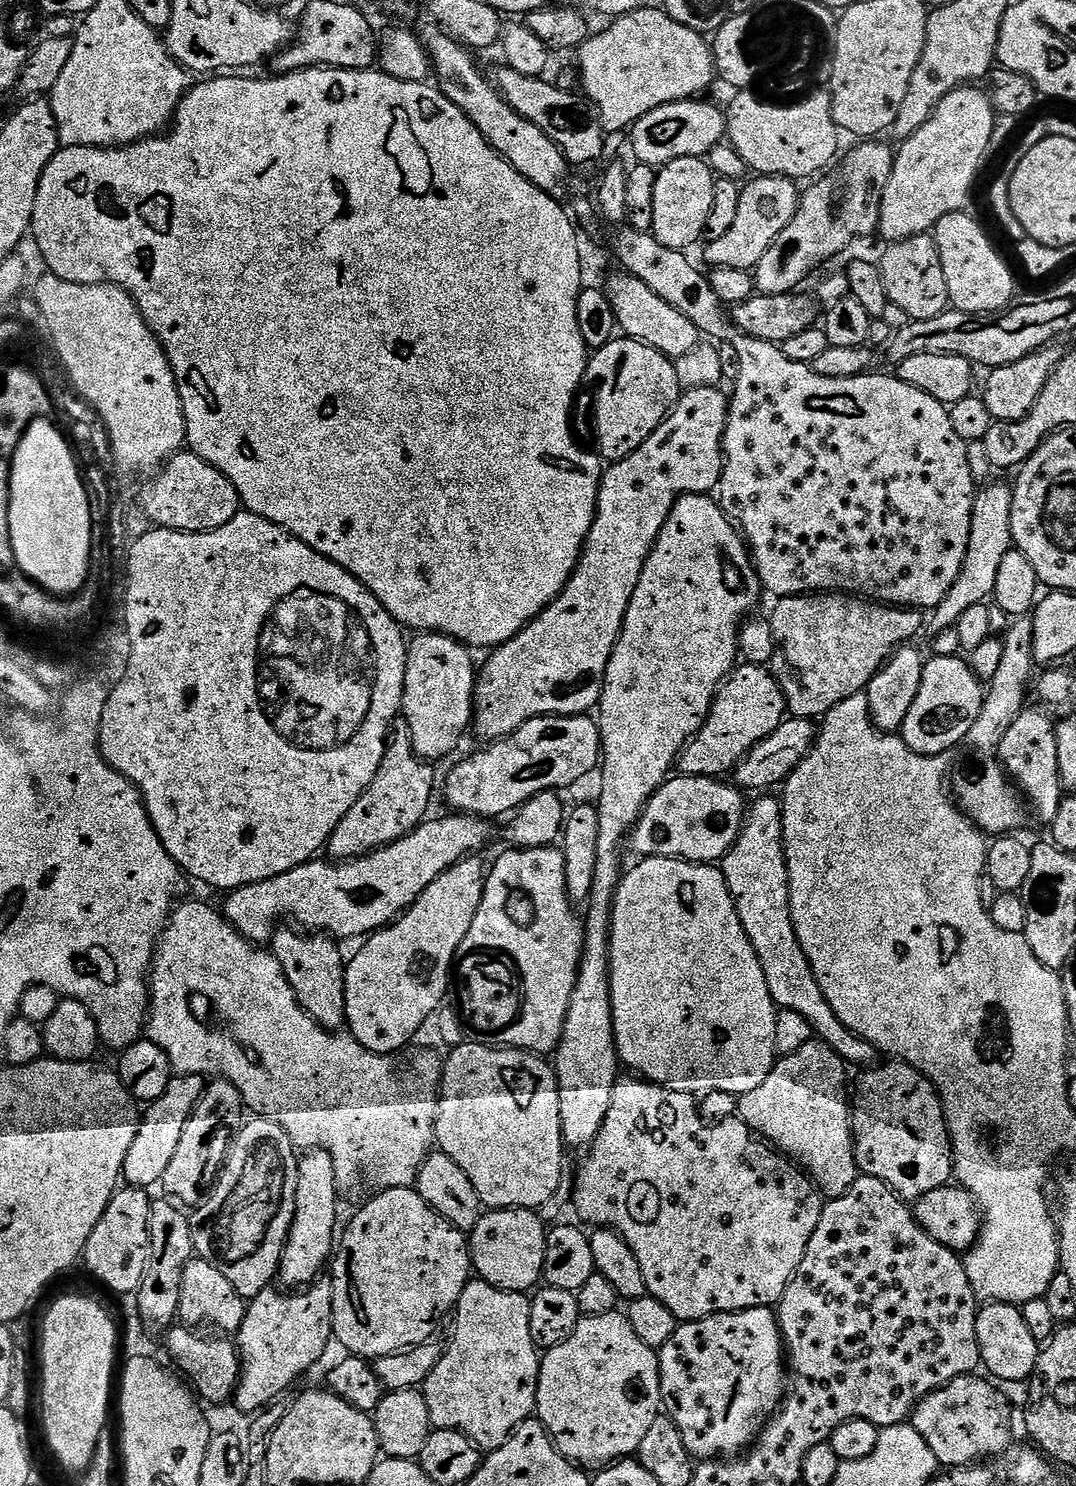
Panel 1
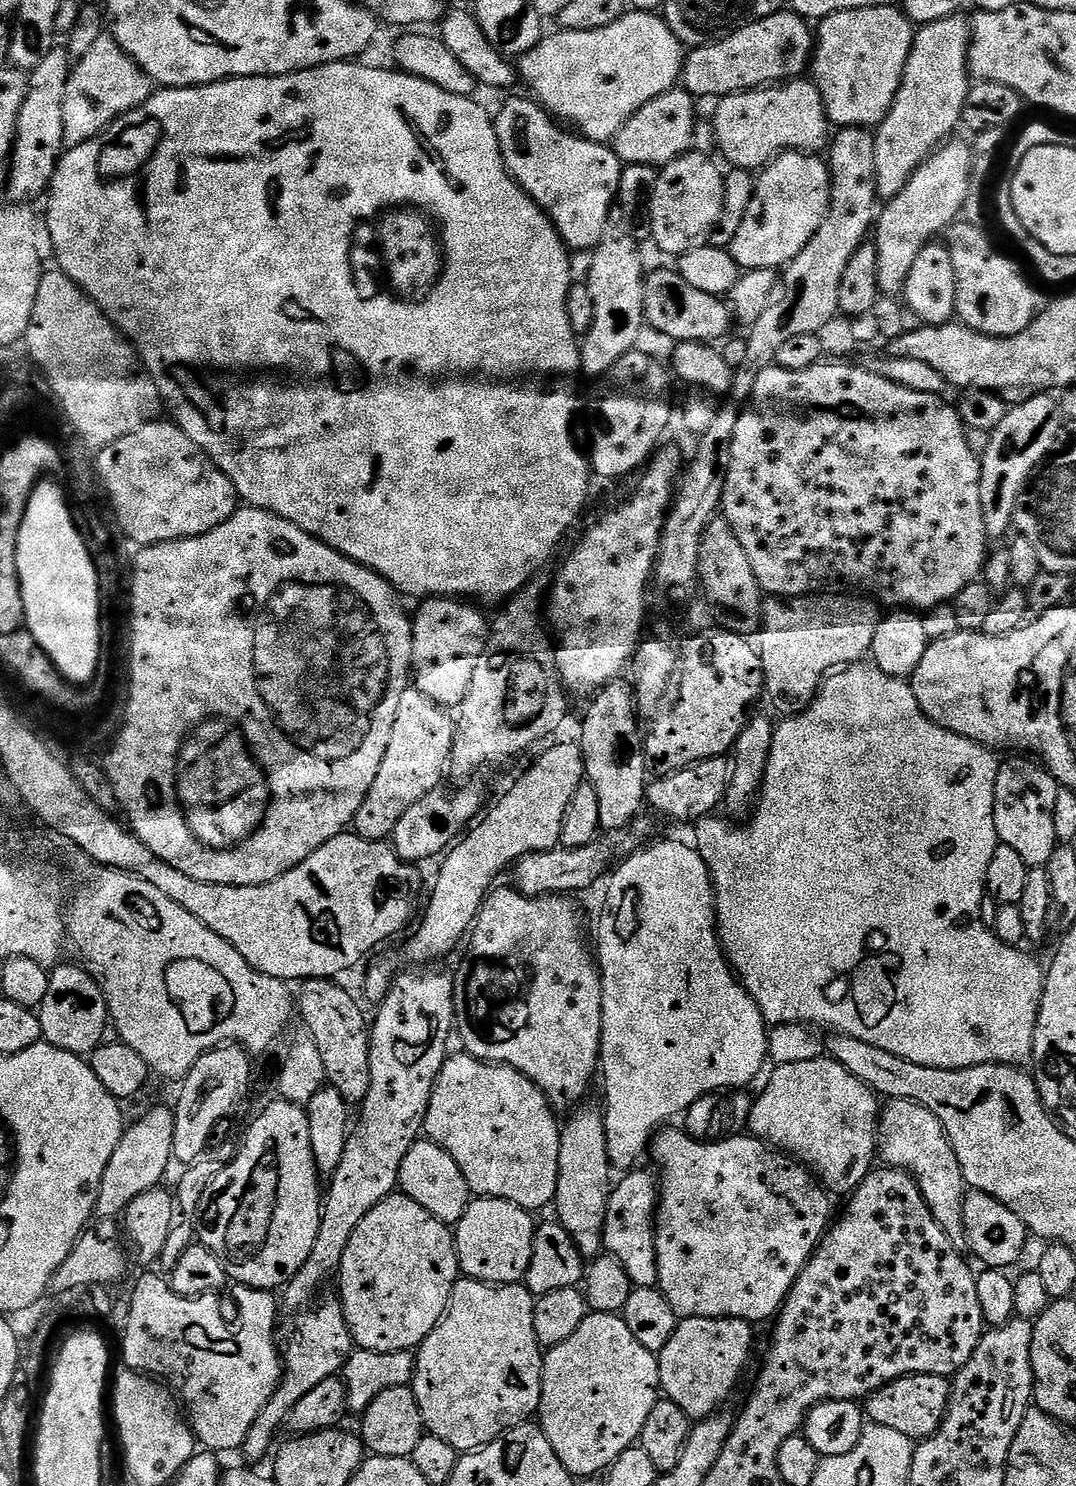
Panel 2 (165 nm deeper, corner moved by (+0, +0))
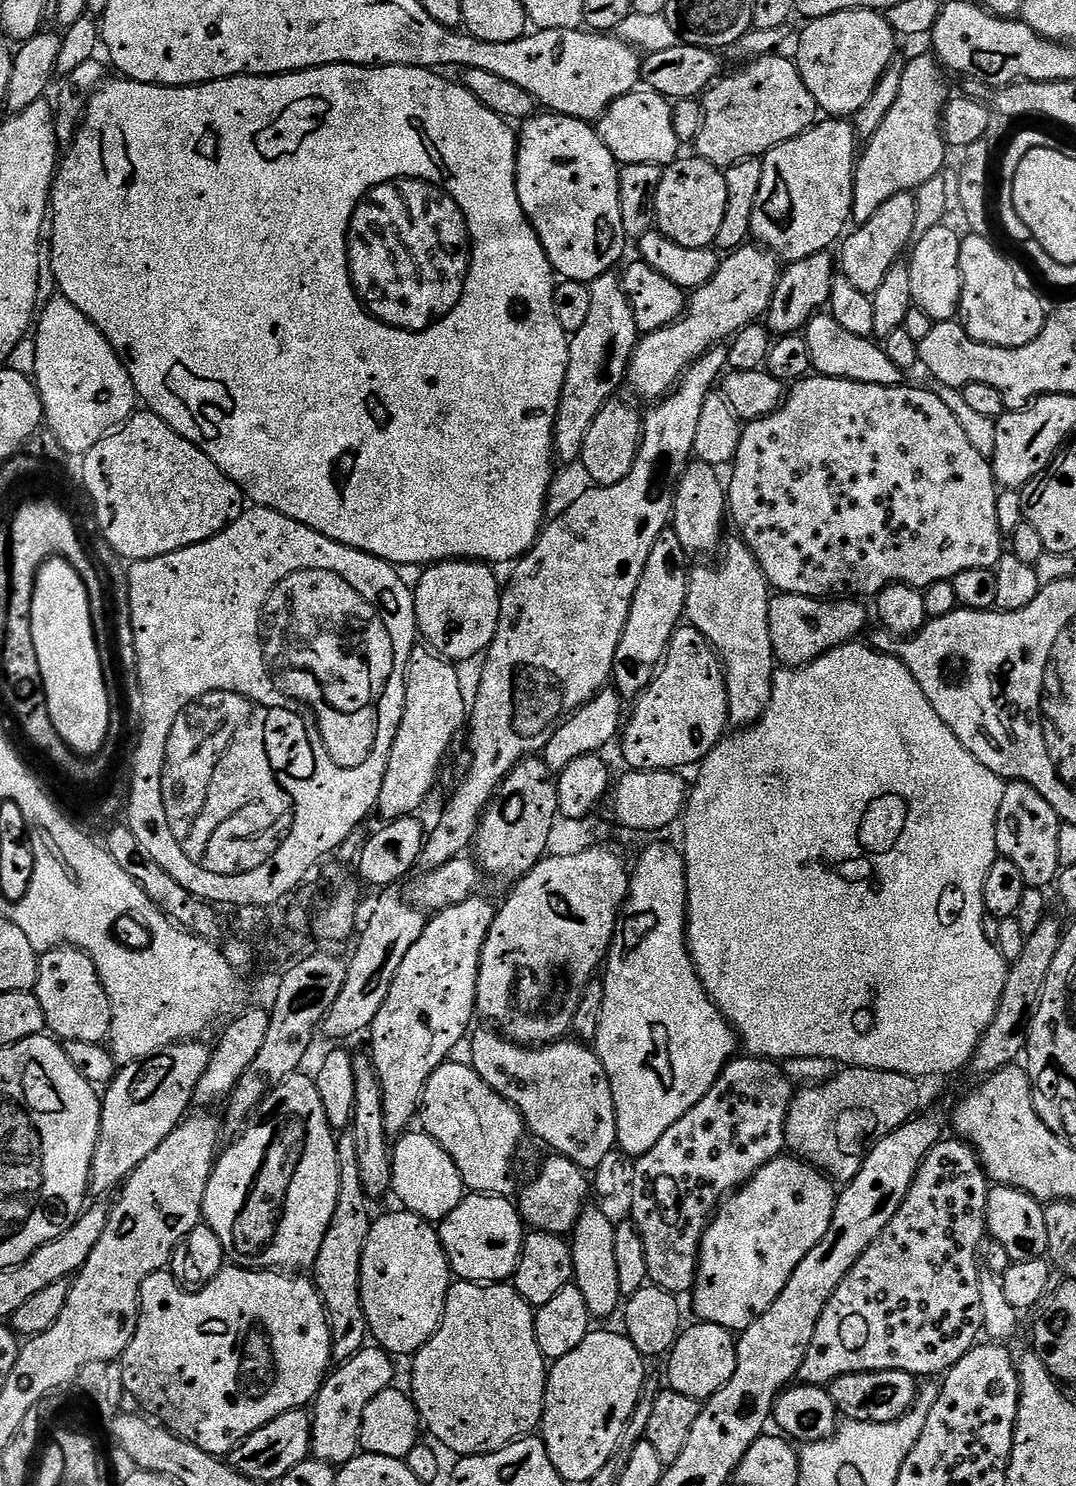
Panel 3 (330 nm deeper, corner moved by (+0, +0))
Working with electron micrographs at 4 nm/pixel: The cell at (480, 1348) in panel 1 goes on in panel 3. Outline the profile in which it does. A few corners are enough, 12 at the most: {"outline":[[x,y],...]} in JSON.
{"outline":[[457,1279],[411,1361],[437,1445],[541,1427],[550,1368],[511,1283]]}

